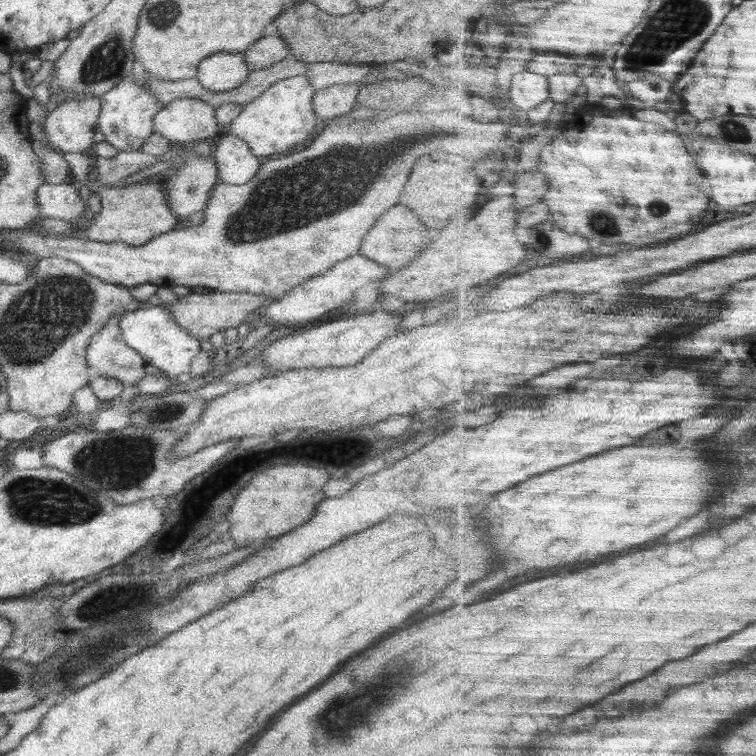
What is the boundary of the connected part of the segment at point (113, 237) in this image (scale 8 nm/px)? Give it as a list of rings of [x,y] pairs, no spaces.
[[[162,179],[148,180],[126,187],[106,187],[94,183],[90,192],[100,195],[102,204],[100,212],[96,213],[91,219],[89,226],[84,228],[86,238],[90,240],[105,243],[123,242],[126,246],[142,246],[142,244],[146,244],[152,238],[179,227],[176,222],[176,216],[169,208],[165,194],[166,188]]]

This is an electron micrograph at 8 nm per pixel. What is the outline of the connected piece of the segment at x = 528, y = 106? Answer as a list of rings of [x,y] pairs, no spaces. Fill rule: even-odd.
[[[531,71],[514,77],[508,98],[512,111],[529,112],[550,100],[550,94],[550,76]]]

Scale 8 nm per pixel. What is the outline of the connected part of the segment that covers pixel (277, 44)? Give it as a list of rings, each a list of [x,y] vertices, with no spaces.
[[[276,36],[260,37],[252,43],[243,53],[248,70],[268,68],[275,62],[284,60],[290,54],[290,48],[284,44],[283,39]]]

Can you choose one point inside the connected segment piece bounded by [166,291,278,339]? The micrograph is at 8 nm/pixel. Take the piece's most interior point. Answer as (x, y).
(202, 315)

